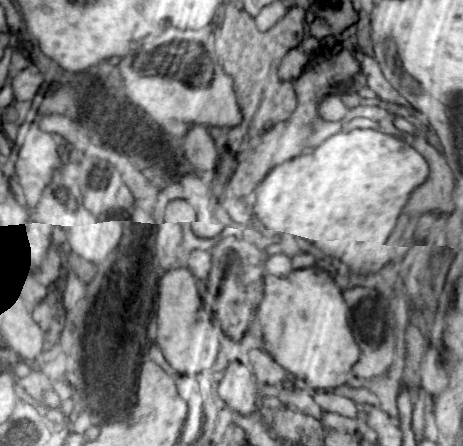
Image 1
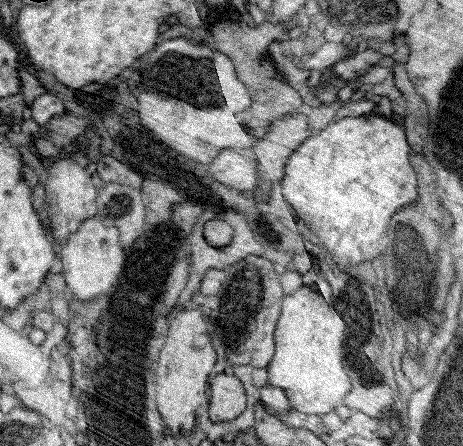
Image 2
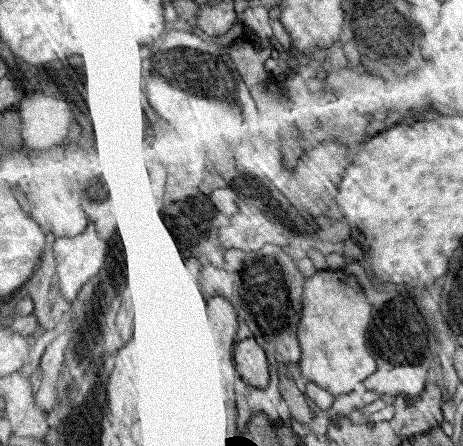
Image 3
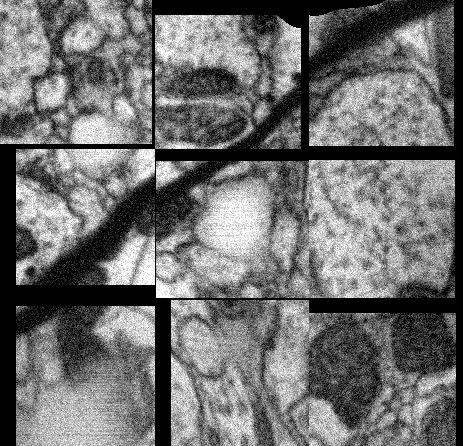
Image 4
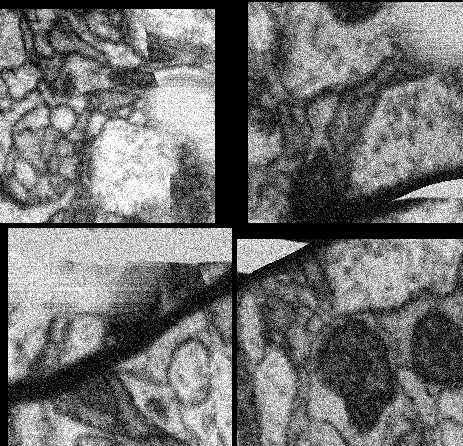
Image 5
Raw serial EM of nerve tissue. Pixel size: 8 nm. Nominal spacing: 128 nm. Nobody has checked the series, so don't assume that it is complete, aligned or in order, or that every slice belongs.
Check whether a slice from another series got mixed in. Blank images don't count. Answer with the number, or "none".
none

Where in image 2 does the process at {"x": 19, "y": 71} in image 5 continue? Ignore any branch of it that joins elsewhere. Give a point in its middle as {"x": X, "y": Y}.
{"x": 45, "y": 108}

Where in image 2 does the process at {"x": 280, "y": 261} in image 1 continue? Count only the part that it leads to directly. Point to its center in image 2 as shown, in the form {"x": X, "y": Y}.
{"x": 291, "y": 282}

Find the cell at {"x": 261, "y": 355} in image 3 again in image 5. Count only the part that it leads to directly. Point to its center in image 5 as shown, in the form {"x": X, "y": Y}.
{"x": 191, "y": 372}

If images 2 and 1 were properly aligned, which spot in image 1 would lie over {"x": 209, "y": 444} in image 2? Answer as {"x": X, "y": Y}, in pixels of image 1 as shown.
{"x": 216, "y": 419}

